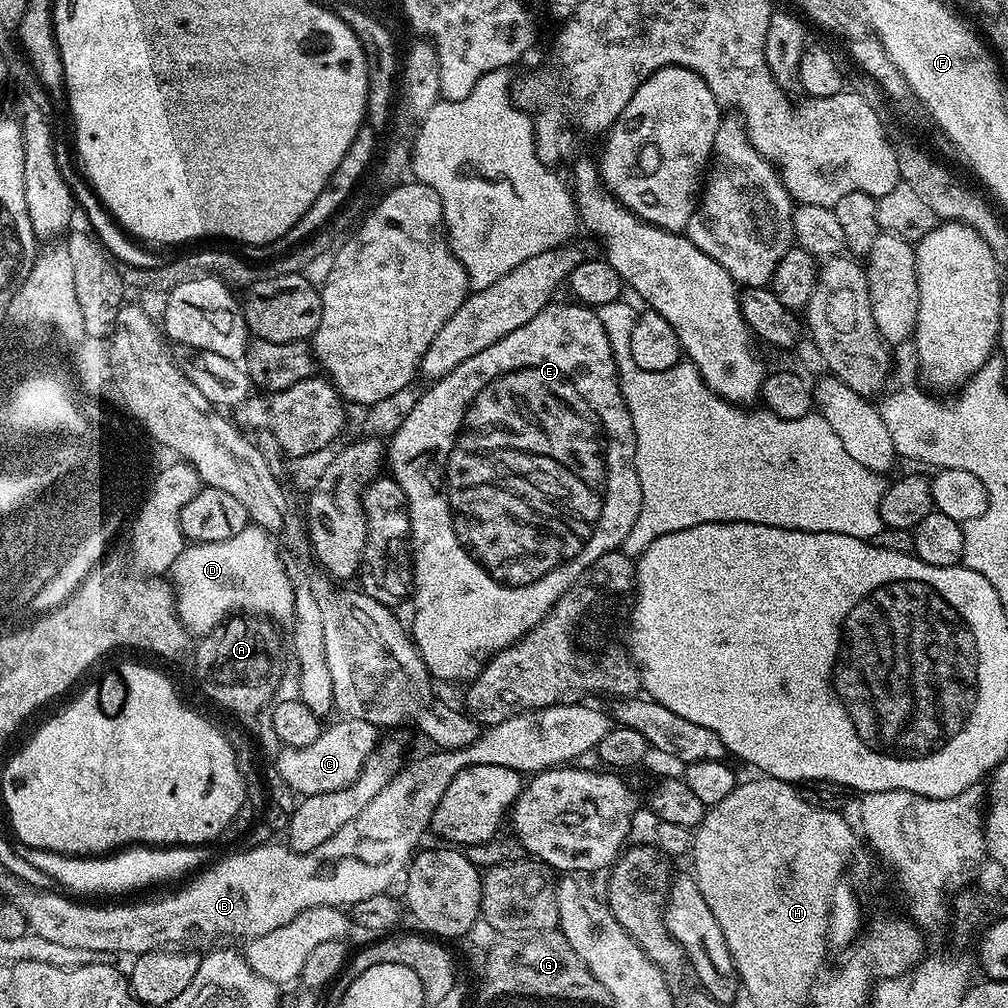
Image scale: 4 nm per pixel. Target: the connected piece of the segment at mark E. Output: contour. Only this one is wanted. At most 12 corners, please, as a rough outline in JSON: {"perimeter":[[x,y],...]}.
{"perimeter":[[549,303],[386,448],[410,635],[470,682],[642,510],[591,307]]}

